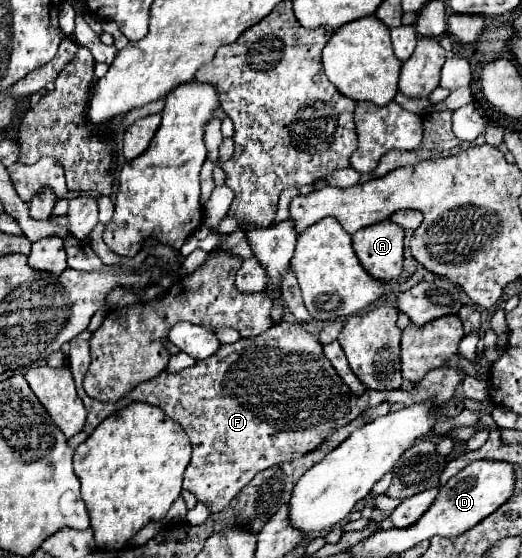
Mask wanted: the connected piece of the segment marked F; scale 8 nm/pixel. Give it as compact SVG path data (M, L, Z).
M283 321L257 337L241 339L233 345L221 345L215 357L209 357L207 361L197 361L197 365L191 369L185 369L179 373L163 371L159 377L137 385L127 397L123 397L117 403L101 403L97 399L91 399L83 389L83 377L87 373L87 361L89 361L89 339L91 339L91 331L87 329L71 341L71 351L69 351L69 369L75 377L77 393L83 399L87 409L87 421L83 431L89 435L103 419L107 419L115 411L121 411L129 403L149 403L163 409L163 413L169 419L177 421L185 429L193 445L193 457L189 467L185 469L183 489L191 491L197 497L197 501L209 507L211 513L223 511L229 505L229 501L257 473L277 463L299 459L305 453L317 449L335 429L357 419L365 409L375 407L379 403L403 403L407 407L419 401L431 401L431 397L435 397L435 405L443 405L445 401L451 399L451 395L455 393L455 387L465 379L465 373L461 369L441 367L427 373L427 377L423 377L423 381L419 381L411 391L401 391L401 389L365 391L361 397L355 397L351 389L347 389L343 379L335 373L327 357L323 355L321 343L309 331L305 331L303 325L293 321Z

